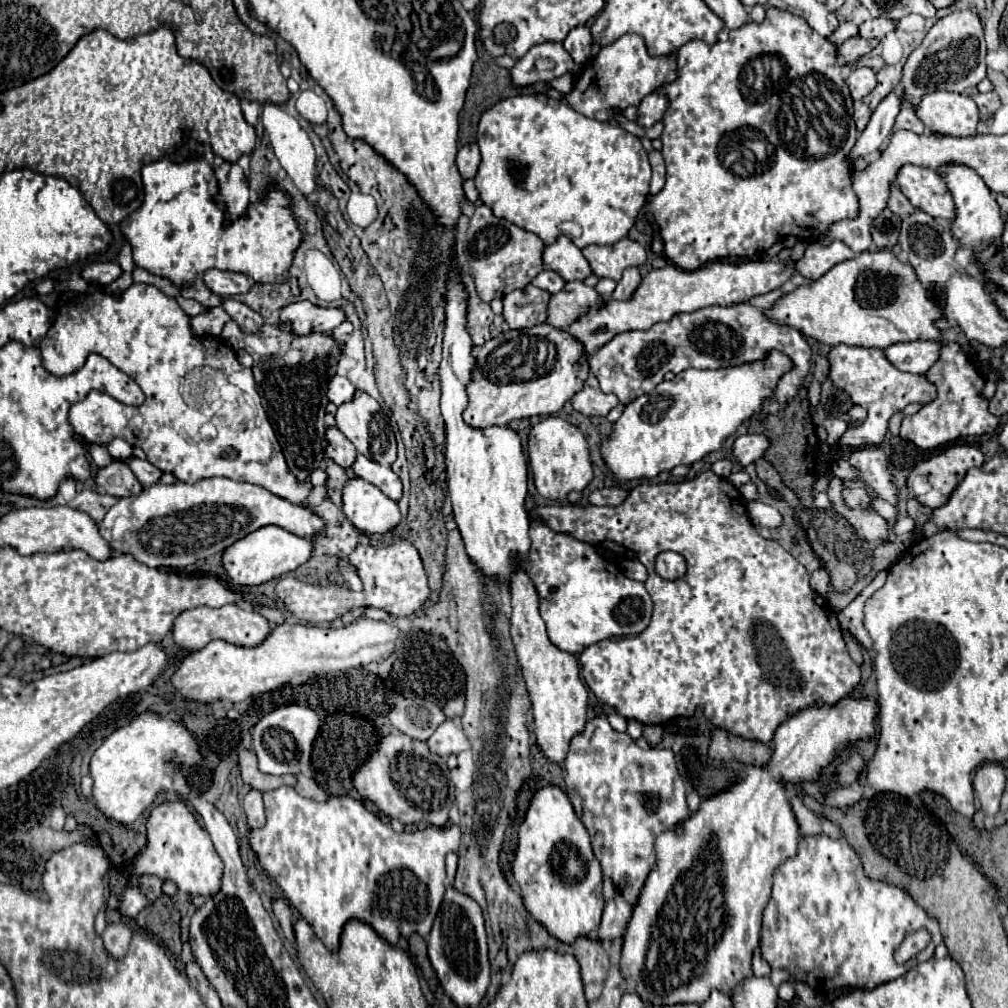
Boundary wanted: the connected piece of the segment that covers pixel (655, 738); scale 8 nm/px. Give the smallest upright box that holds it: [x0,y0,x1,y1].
[643,725,663,747]

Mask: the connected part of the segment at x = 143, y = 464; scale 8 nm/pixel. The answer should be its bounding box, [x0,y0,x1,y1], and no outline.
[129,459,163,487]

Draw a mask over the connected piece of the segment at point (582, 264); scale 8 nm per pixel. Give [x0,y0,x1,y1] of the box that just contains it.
[543,235,593,281]

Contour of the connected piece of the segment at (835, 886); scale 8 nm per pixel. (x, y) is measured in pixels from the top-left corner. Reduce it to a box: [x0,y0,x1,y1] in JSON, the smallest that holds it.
[761,837,941,993]

